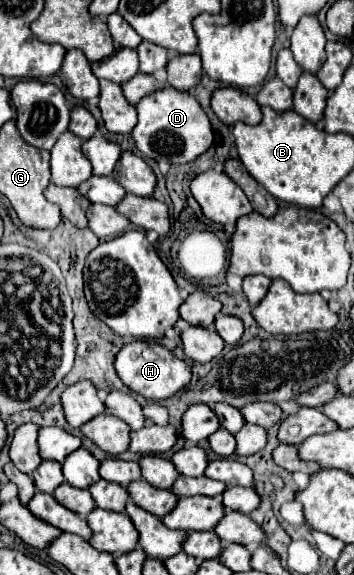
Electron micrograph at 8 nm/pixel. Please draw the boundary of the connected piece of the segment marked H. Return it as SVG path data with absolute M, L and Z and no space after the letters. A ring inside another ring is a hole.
M136 340L136 342L124 346L116 354L114 368L116 368L118 376L120 376L120 380L132 392L138 392L138 394L146 396L148 400L164 400L164 398L170 398L172 394L176 394L182 388L186 388L190 384L190 380L192 380L190 366L186 362L182 362L180 358L176 358L164 346L160 346L156 342L148 342L148 340Z

